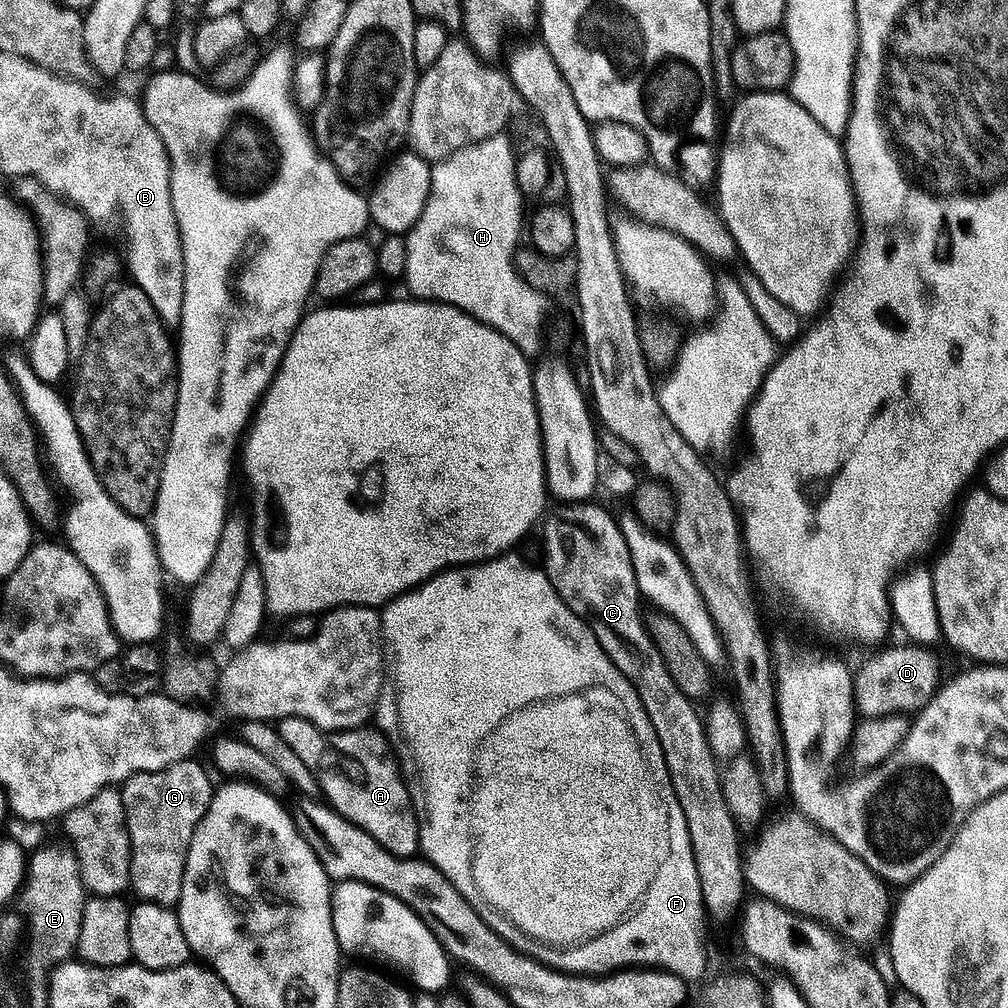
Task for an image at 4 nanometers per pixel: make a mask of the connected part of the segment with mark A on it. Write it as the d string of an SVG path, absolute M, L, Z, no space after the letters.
M302 718L279 721L282 738L310 766L310 774L318 778L323 799L332 811L358 825L390 854L403 860L413 859L420 848L420 820L412 805L412 792L400 773L392 744L372 726L352 732L325 732Z

